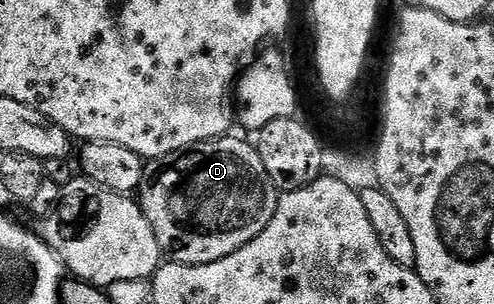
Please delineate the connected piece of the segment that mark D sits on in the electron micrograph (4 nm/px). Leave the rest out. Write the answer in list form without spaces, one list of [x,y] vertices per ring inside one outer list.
[[[225,136],[216,138],[212,142],[203,142],[192,147],[191,150],[180,150],[177,154],[167,154],[164,158],[149,161],[145,165],[144,178],[140,181],[138,191],[138,201],[141,208],[144,209],[146,220],[150,220],[150,228],[154,228],[154,236],[160,245],[160,253],[165,259],[187,266],[201,266],[210,264],[214,260],[222,260],[226,256],[238,252],[238,248],[250,244],[250,240],[254,240],[254,236],[261,234],[266,228],[266,224],[270,224],[270,220],[274,220],[274,212],[280,203],[281,191],[277,190],[275,184],[270,180],[266,167],[262,165],[262,156],[258,156],[255,145],[251,141],[243,142],[240,138],[232,137]]]

